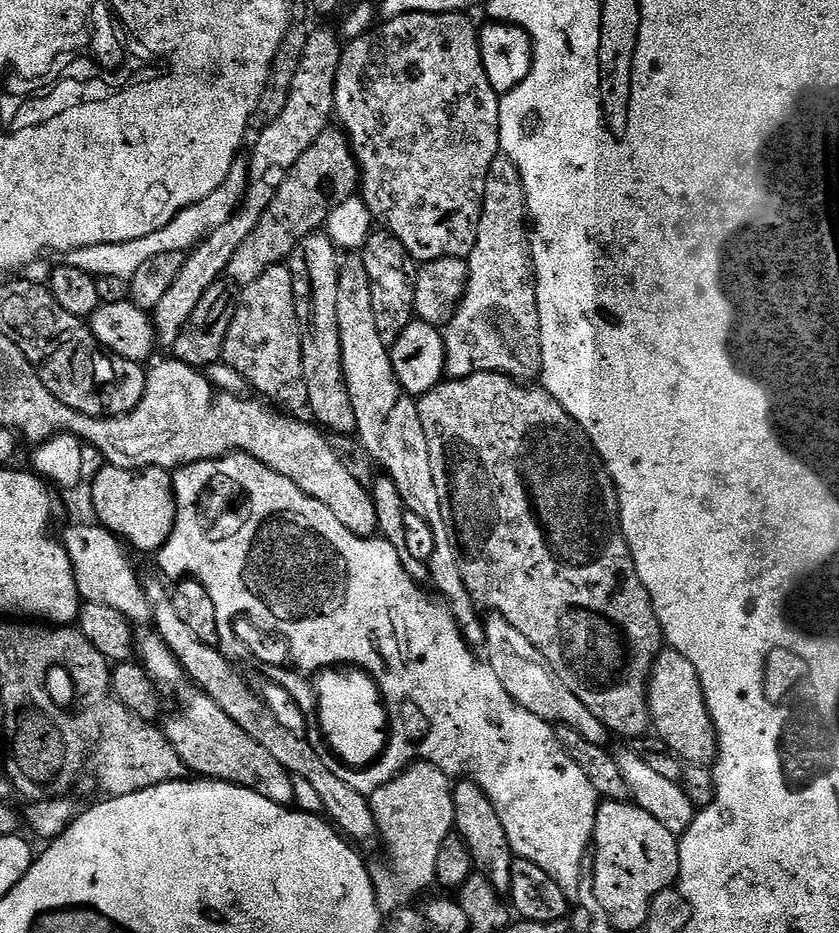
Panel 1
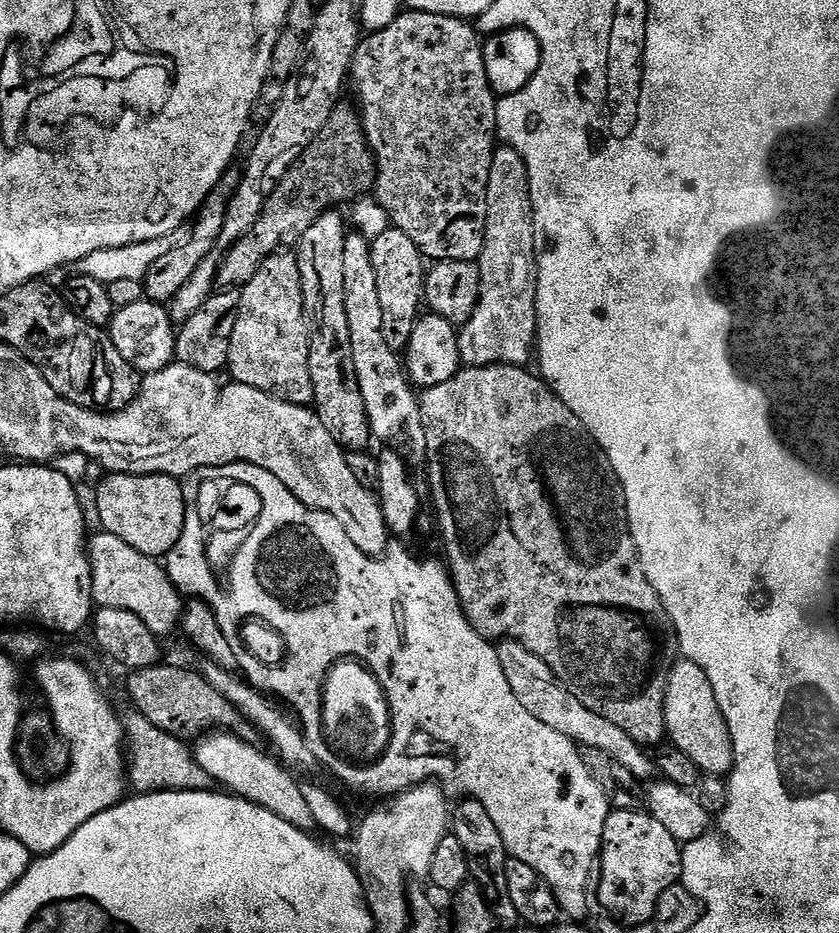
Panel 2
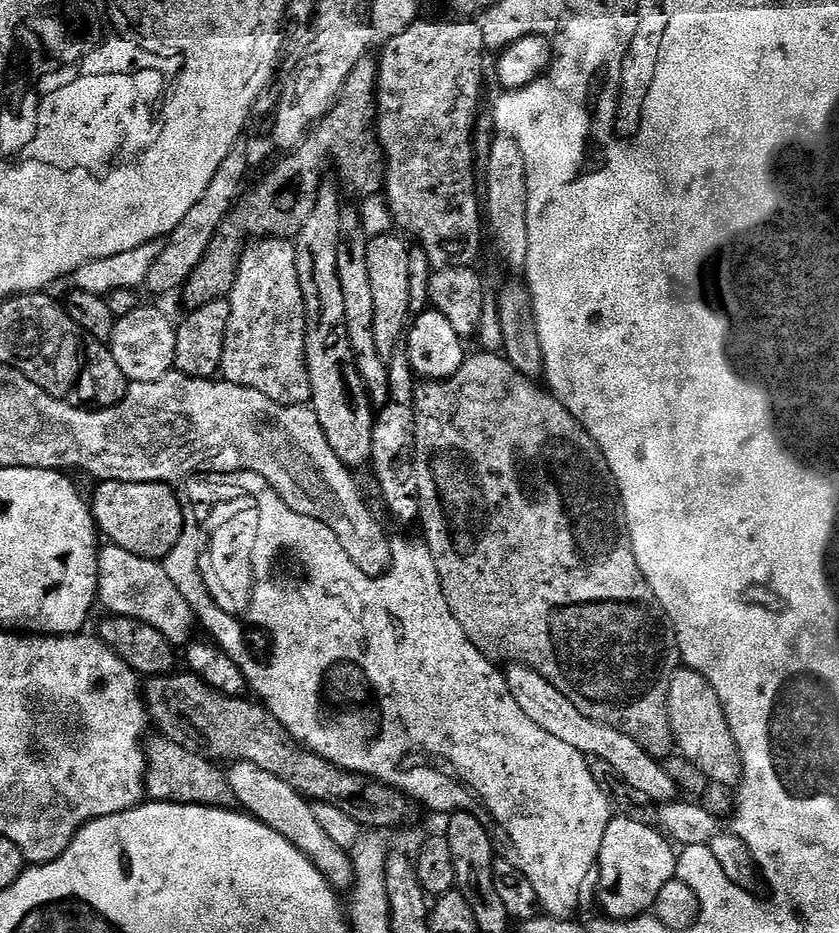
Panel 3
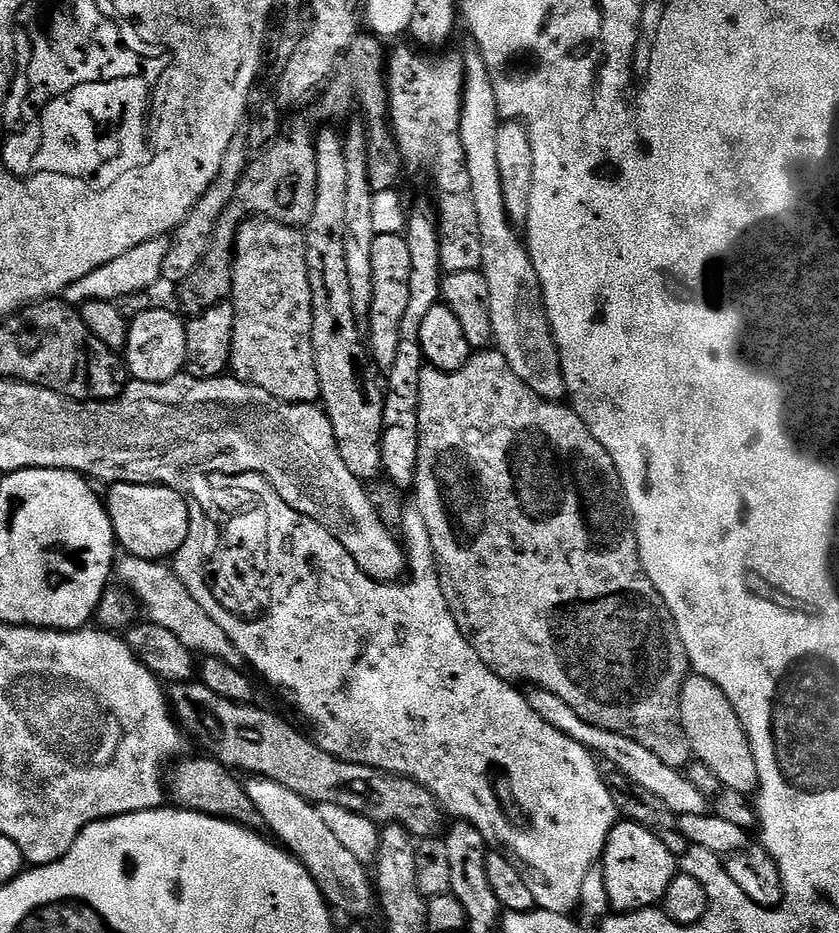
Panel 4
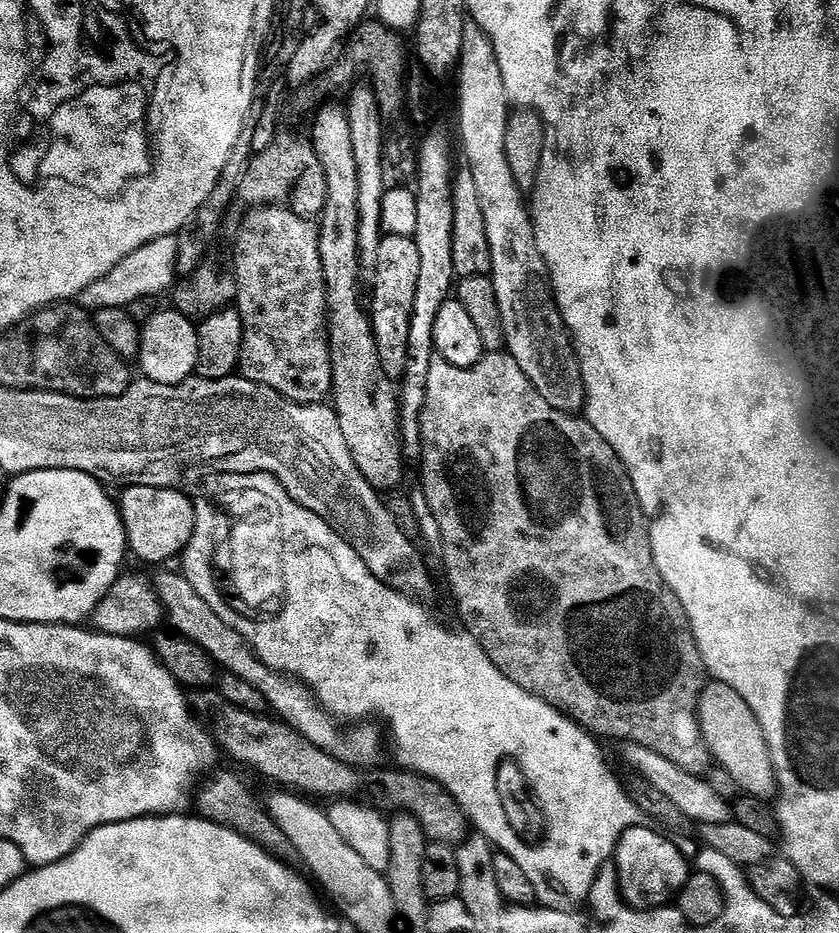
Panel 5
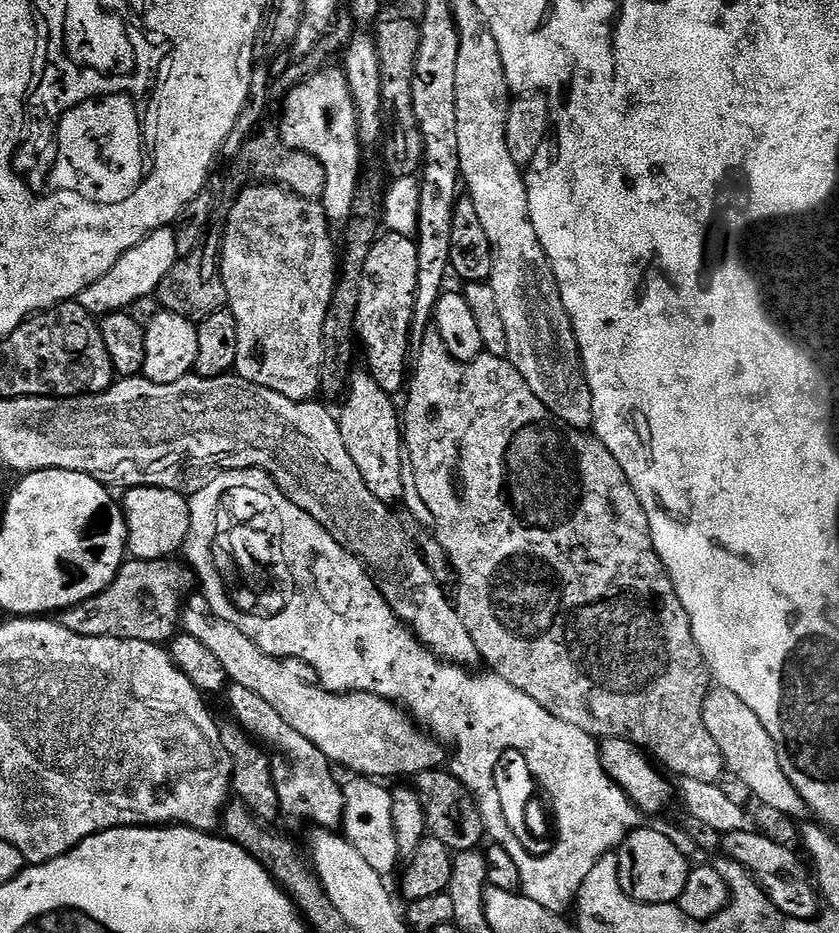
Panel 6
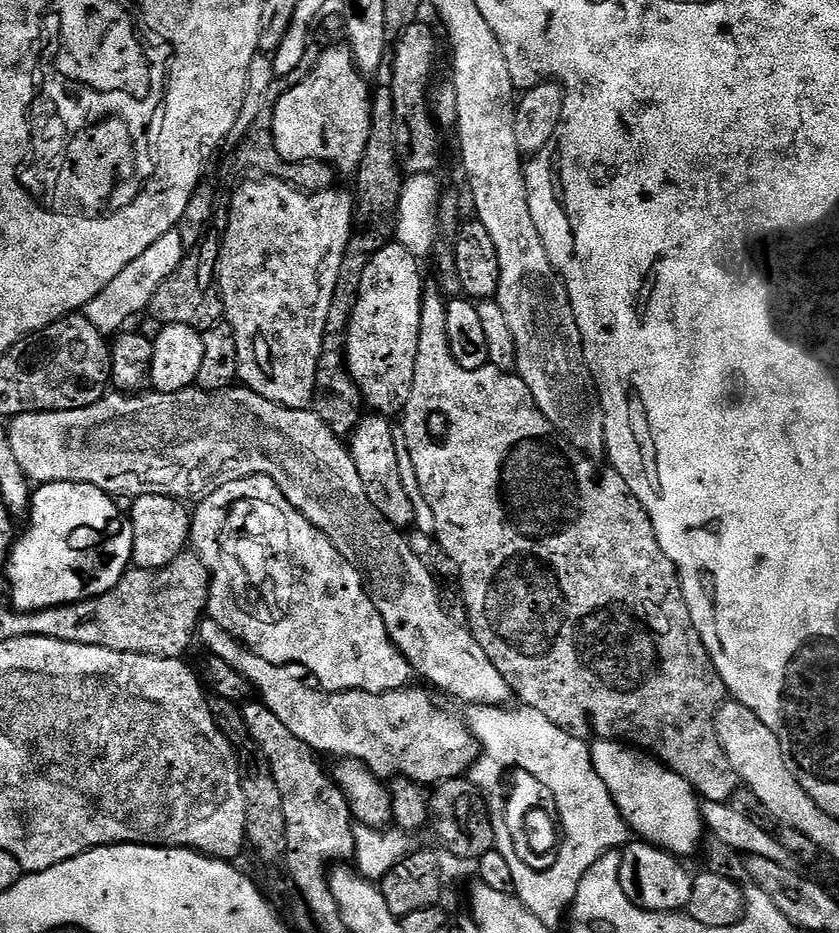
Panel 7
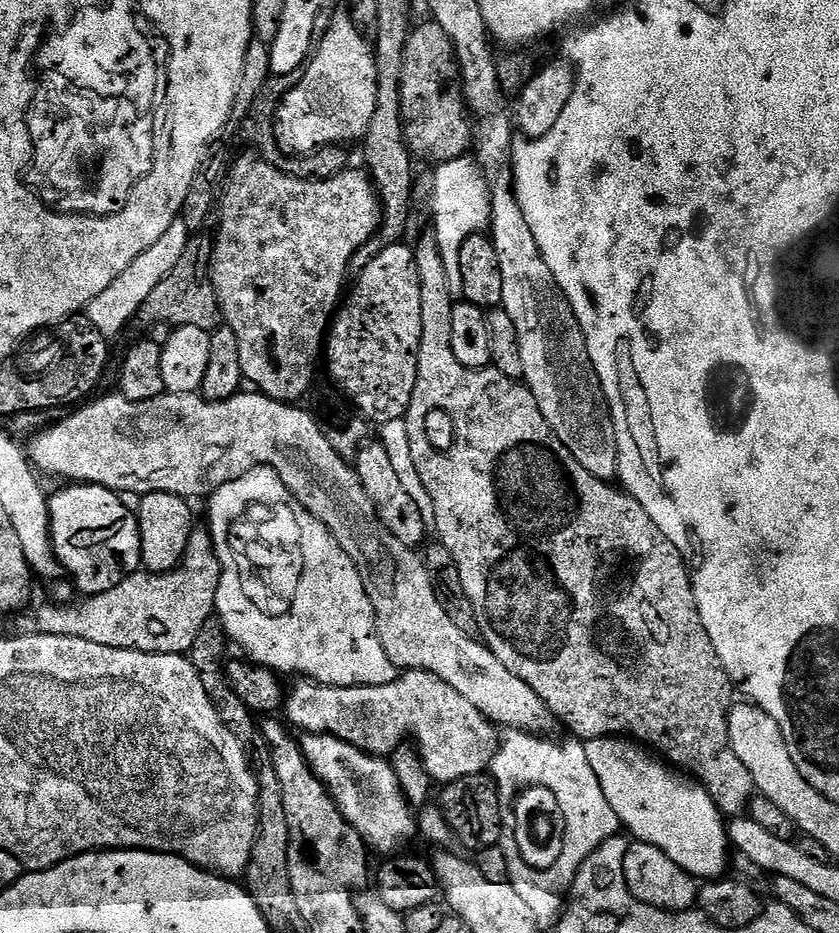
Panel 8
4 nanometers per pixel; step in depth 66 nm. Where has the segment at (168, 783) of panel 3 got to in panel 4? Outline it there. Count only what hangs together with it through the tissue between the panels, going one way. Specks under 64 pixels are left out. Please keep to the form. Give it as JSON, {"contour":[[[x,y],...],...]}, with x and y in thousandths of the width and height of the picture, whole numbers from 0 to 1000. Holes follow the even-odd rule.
{"contour":[[[238,808],[235,815],[218,814],[217,818],[210,825],[210,830],[204,831],[203,834],[203,853],[205,853],[211,863],[217,866],[223,866],[226,870],[240,870],[247,875],[259,875],[261,879],[277,879],[281,883],[286,883],[290,887],[299,887],[302,890],[310,890],[316,886],[312,872],[308,872],[308,864],[303,864],[303,860],[298,860],[298,851],[294,844],[286,840],[287,833],[282,831],[278,824],[271,823],[268,819],[262,818],[261,815],[254,815],[247,809]]]}

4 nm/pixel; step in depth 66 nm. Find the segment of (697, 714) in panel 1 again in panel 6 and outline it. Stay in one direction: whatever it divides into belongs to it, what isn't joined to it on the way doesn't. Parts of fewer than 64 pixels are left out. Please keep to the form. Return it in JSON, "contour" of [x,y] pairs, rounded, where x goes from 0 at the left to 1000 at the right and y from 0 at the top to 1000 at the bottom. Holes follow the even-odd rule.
{"contour":[[[861,736],[845,742],[839,753],[839,777],[856,800],[864,824],[876,835],[883,836],[909,865],[927,868],[945,877],[959,874],[958,857],[933,829],[918,787],[913,787],[913,780],[908,774],[903,774],[899,761],[894,761],[894,757],[889,757],[880,744],[870,744],[870,740]]]}

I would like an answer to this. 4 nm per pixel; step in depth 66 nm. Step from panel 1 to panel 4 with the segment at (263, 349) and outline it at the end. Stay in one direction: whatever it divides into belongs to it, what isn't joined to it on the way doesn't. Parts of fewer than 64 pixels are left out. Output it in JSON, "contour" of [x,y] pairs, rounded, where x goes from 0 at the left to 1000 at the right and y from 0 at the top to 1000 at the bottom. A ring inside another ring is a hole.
{"contour":[[[299,234],[282,250],[280,278],[277,280],[274,325],[281,333],[281,353],[277,363],[278,404],[317,418],[342,433],[377,433],[383,428],[380,389],[372,370],[375,337],[373,334],[372,292],[367,288],[369,262],[356,243],[328,234]]]}

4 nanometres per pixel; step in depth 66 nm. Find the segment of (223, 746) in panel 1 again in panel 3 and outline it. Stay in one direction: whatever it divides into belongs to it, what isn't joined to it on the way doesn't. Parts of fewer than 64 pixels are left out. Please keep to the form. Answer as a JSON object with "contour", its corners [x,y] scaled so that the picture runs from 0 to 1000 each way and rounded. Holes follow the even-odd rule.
{"contour":[[[284,815],[275,822],[271,824],[272,837],[280,847],[290,869],[298,875],[304,875],[305,878],[327,890],[331,890],[347,905],[355,907],[358,913],[368,917],[379,928],[397,952],[418,953],[424,941],[420,931],[418,916],[411,910],[405,909],[403,904],[384,890],[383,882],[375,877],[372,862],[356,849],[353,849],[350,842],[336,838],[336,834],[327,834],[327,830],[319,830],[317,825],[303,821],[298,817]]]}

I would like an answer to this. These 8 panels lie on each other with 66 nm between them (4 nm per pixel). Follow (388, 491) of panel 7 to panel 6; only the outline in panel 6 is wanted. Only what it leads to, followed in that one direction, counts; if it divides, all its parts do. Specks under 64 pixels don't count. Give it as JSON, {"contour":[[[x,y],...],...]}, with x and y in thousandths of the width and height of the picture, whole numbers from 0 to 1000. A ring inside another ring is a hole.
{"contour":[[[434,397],[421,400],[417,405],[417,419],[409,426],[410,438],[403,442],[408,474],[412,474],[412,482],[417,491],[422,491],[422,499],[431,509],[431,514],[446,529],[448,536],[464,542],[476,541],[480,534],[479,491],[482,488],[479,454],[476,443],[470,439],[468,429],[448,412],[448,407]]]}

